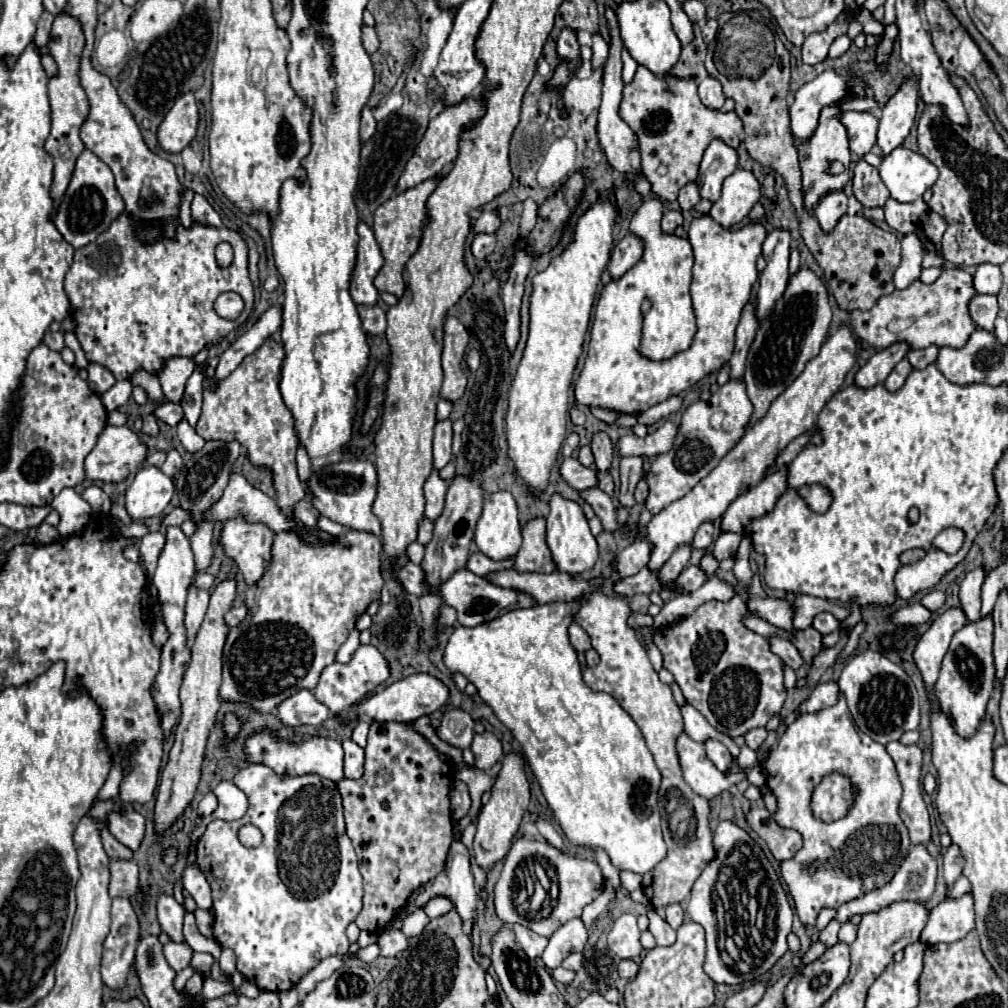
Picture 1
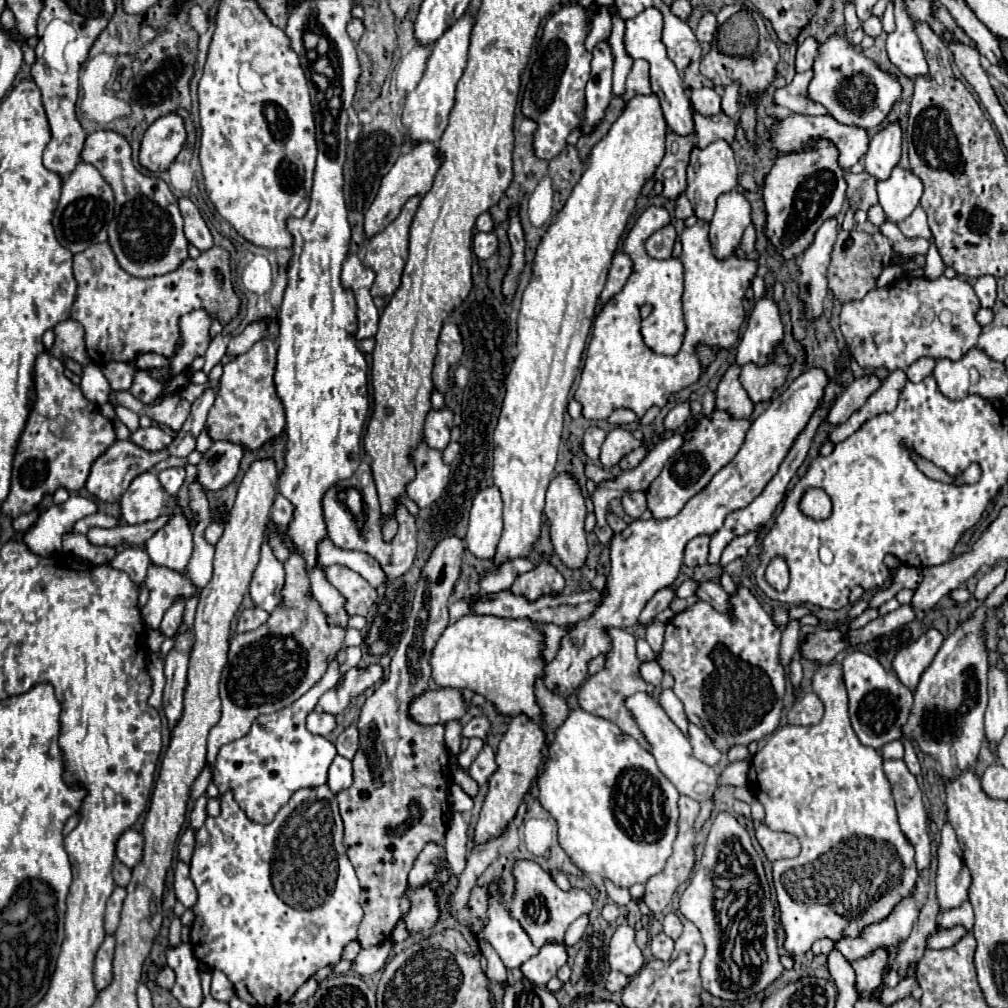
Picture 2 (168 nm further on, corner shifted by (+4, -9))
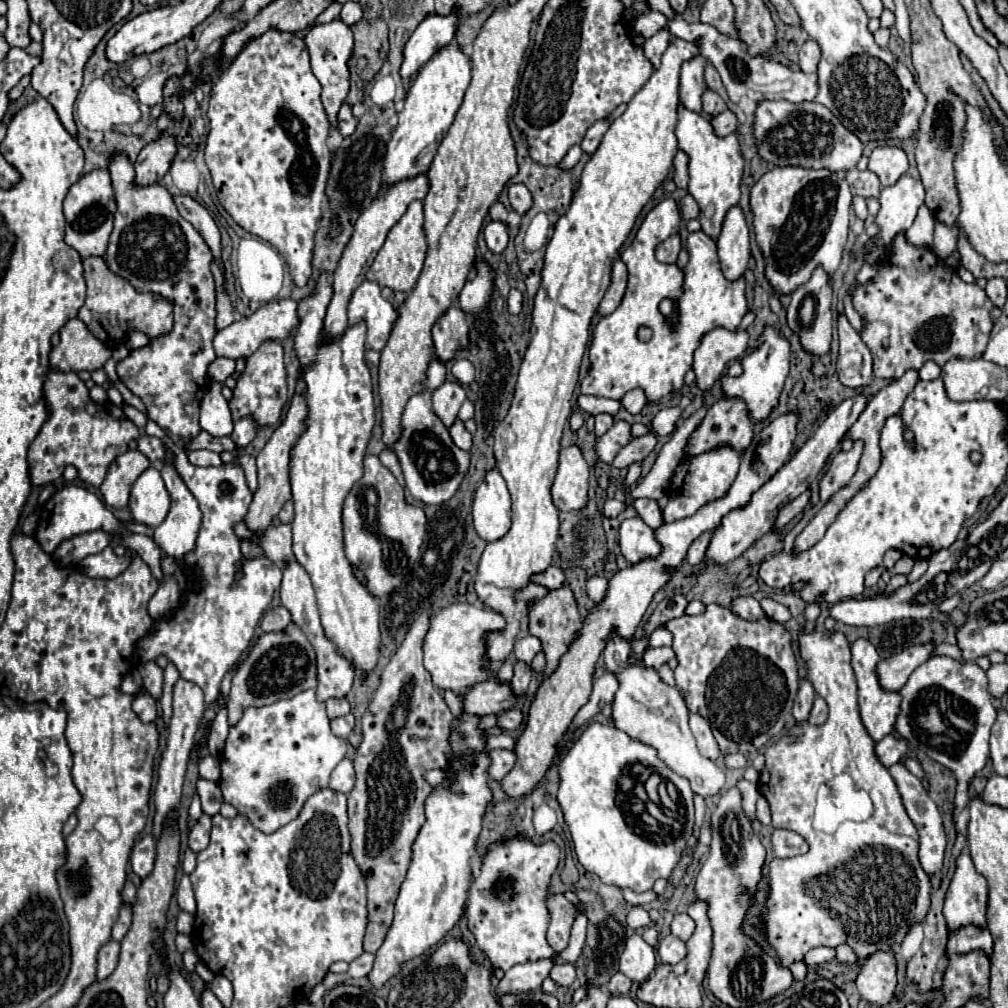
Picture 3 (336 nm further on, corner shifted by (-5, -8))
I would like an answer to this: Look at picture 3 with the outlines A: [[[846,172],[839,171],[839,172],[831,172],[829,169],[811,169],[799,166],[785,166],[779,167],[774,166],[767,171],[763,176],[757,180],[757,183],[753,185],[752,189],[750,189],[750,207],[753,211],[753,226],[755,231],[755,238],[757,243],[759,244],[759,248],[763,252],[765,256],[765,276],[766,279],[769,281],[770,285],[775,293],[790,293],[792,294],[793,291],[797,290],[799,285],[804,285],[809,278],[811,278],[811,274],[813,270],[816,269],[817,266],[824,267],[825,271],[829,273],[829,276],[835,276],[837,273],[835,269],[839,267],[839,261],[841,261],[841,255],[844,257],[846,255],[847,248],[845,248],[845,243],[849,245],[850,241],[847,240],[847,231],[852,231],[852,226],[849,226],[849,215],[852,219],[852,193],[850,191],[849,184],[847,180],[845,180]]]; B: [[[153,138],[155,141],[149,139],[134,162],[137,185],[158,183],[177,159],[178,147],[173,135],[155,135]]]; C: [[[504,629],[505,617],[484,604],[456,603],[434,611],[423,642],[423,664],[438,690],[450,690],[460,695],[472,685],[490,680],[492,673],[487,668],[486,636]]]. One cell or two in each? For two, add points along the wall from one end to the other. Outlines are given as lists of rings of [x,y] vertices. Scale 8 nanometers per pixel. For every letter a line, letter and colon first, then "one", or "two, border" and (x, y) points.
A: one
B: one
C: one

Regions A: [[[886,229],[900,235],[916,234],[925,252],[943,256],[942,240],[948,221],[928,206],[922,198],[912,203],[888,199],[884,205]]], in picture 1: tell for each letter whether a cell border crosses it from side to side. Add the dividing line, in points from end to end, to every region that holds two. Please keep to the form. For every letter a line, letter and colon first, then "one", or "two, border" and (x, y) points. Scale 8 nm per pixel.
A: one

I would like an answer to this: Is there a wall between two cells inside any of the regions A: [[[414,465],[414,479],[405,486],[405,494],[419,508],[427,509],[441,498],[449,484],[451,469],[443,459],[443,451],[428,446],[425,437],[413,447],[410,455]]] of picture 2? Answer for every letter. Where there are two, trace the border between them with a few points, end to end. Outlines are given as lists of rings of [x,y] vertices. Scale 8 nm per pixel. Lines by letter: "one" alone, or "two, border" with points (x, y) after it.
A: one

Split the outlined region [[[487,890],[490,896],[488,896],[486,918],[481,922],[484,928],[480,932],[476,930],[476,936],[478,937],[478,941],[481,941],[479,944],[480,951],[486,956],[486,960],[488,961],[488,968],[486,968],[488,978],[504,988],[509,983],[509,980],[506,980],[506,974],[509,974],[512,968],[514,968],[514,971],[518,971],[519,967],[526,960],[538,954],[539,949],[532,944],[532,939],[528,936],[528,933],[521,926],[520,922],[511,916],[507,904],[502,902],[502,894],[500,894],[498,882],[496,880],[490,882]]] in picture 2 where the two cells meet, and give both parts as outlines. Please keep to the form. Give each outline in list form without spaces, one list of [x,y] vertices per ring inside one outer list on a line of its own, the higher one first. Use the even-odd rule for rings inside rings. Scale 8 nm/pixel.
[[[498,882],[488,884],[488,907],[486,918],[481,922],[484,928],[476,930],[478,941],[487,942],[498,954],[506,969],[518,971],[519,967],[538,954],[539,949],[518,920],[511,916],[507,904],[502,902]]]
[[[481,941],[479,947],[481,953],[486,956],[486,960],[488,961],[488,968],[486,968],[488,978],[501,985],[502,988],[506,987],[509,983],[509,980],[506,980],[506,974],[509,974],[509,970],[506,969],[504,963],[500,961],[498,954],[496,954],[492,946],[489,946],[487,942]]]

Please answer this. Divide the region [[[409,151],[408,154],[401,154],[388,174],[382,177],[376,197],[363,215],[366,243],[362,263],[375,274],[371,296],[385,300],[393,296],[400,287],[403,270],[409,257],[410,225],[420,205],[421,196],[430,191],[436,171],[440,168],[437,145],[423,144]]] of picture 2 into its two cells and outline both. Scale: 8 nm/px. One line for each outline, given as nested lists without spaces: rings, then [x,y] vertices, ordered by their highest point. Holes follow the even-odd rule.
[[[423,144],[410,149],[408,154],[401,154],[394,166],[390,168],[388,174],[382,177],[380,187],[378,187],[376,197],[373,198],[372,205],[365,210],[364,216],[364,238],[367,241],[373,238],[389,226],[391,222],[400,215],[402,207],[409,198],[421,197],[430,191],[433,179],[438,168],[440,168],[440,158],[437,153],[437,145]]]
[[[412,197],[404,204],[400,215],[395,218],[389,226],[386,226],[382,232],[369,238],[364,247],[362,263],[364,267],[373,270],[375,274],[374,282],[371,287],[372,297],[381,297],[388,300],[394,295],[401,284],[403,270],[409,257],[409,231],[414,215],[420,205],[421,197]]]

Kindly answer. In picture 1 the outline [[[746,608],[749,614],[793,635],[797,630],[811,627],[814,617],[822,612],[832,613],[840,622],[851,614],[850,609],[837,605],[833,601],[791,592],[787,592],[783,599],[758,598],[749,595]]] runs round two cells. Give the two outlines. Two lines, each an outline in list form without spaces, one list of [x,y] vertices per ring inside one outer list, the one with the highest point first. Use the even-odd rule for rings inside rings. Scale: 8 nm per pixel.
[[[787,592],[783,598],[792,606],[792,624],[796,631],[811,627],[814,617],[822,612],[832,613],[840,622],[844,621],[851,614],[850,609],[837,605],[833,601],[812,597],[803,593]]]
[[[749,595],[746,601],[749,614],[753,614],[767,623],[795,635],[797,632],[792,624],[793,609],[784,598],[758,598]]]

